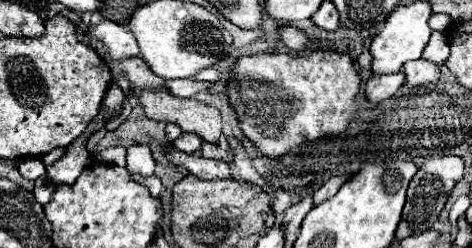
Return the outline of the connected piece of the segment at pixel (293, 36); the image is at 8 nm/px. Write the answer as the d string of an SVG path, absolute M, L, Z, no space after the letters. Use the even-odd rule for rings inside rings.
M284 25L284 27L282 27L280 39L284 41L286 47L290 47L290 49L296 51L296 53L304 51L304 49L306 49L306 43L310 41L306 33L302 33L300 29L296 29L296 27L292 27L292 25Z

